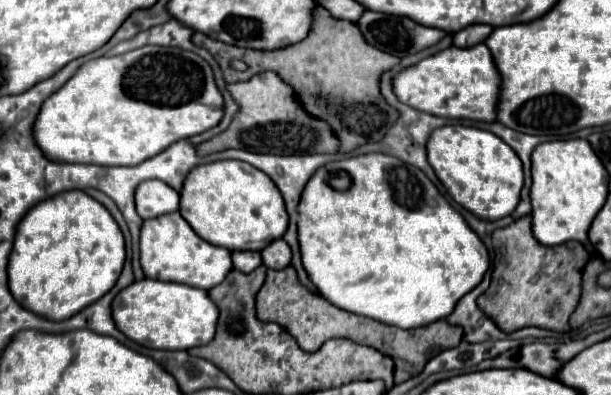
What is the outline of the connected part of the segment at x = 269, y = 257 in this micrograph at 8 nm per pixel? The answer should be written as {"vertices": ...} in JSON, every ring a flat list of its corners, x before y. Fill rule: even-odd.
{"vertices":[[276,240,262,250,262,262,266,268,284,270,290,264,290,260,292,260,292,252,284,240]]}

